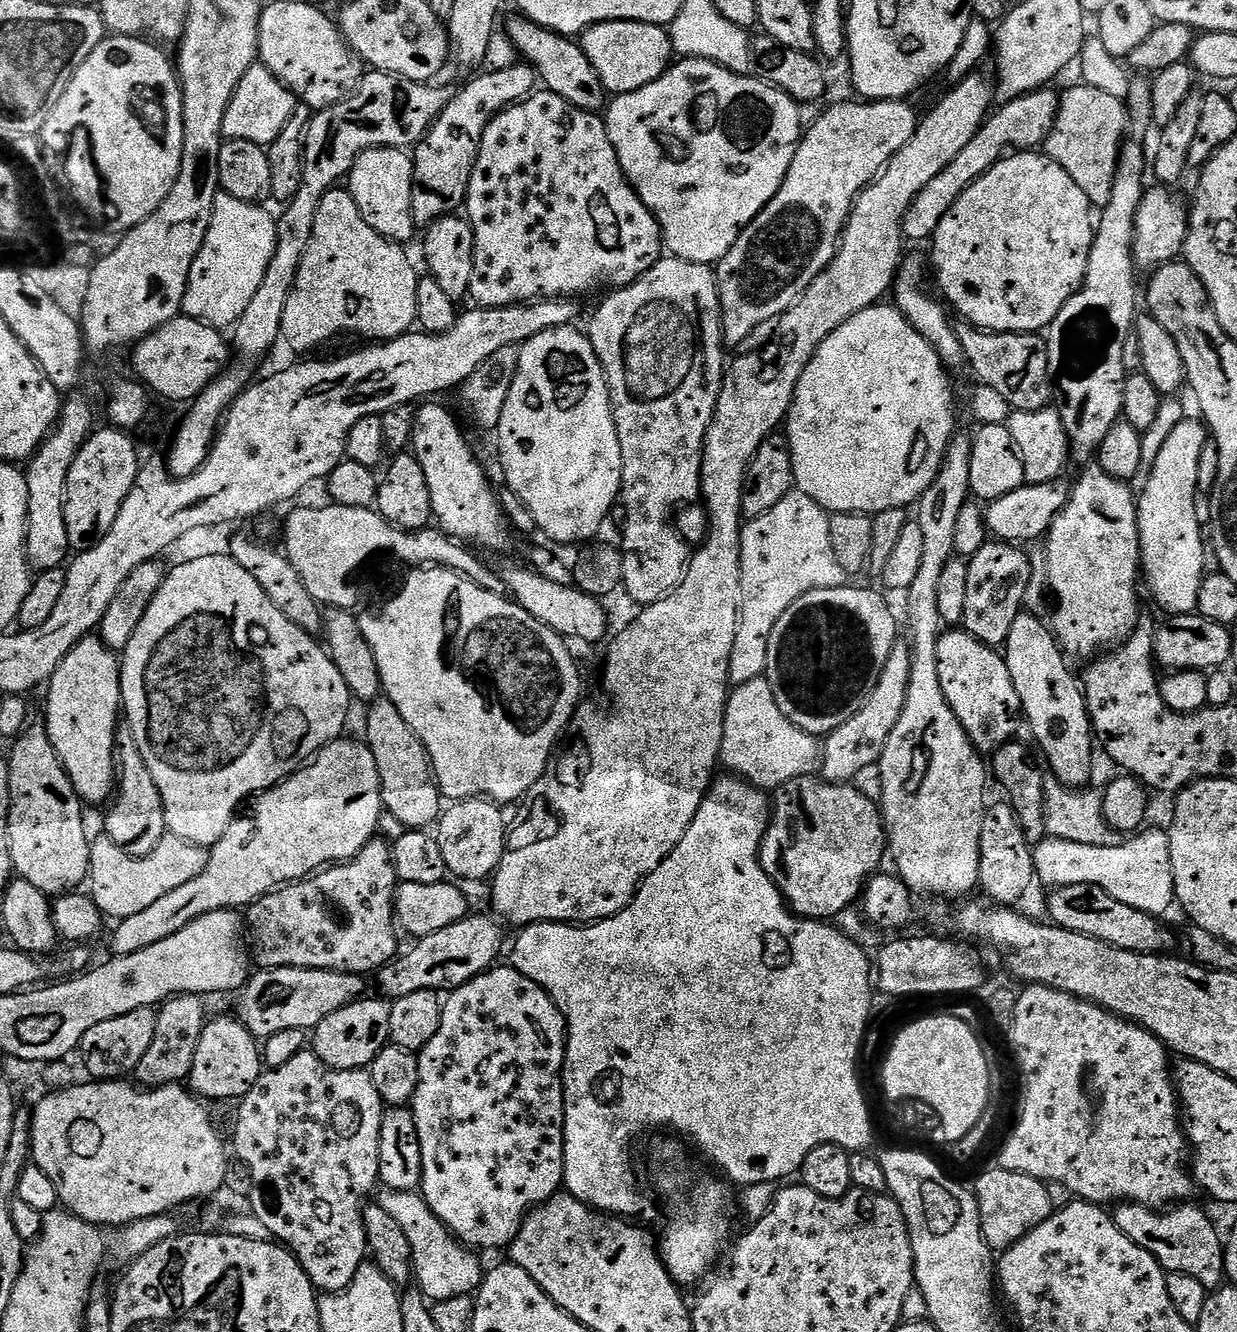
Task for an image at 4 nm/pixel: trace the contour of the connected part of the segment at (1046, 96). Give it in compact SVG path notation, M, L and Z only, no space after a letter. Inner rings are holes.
M1046 87L1041 88L1038 92L1019 96L1001 103L989 115L988 119L984 121L984 125L978 130L978 134L974 134L972 141L960 151L958 158L954 158L954 162L950 162L950 166L946 166L946 170L942 170L942 174L938 174L938 178L934 178L929 185L924 186L914 198L904 219L905 241L931 241L932 236L938 230L938 222L942 222L942 218L946 218L946 214L950 214L950 206L954 206L954 202L958 202L960 195L975 180L982 178L982 174L990 171L1004 157L1017 152L1030 152L1043 145L1052 132L1056 115L1060 109L1060 96L1052 91L1051 87Z

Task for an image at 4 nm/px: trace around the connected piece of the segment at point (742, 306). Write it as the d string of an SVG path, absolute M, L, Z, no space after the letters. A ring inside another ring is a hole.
M880 100L856 103L860 104L836 104L833 108L826 109L824 113L821 111L817 115L816 120L806 128L800 137L800 145L794 154L794 162L790 162L790 170L786 170L786 178L782 182L778 194L774 194L774 198L770 198L770 202L761 210L758 218L754 218L754 222L750 222L750 226L746 226L746 230L742 230L738 242L734 242L734 246L730 246L730 254L726 254L726 258L722 258L720 263L715 265L716 282L720 285L720 327L724 329L725 345L740 344L743 340L748 339L751 341L758 329L767 320L781 316L808 289L810 282L814 282L814 278L818 278L818 274L822 274L826 270L828 263L836 257L836 249L840 247L840 235L844 233L844 223L848 220L848 215L852 213L852 205L860 197L860 193L892 161L894 154L898 154L898 150L902 150L902 146L906 146L906 142L910 142L910 138L916 133L918 115L916 116L915 110L908 105L908 102L904 100Z

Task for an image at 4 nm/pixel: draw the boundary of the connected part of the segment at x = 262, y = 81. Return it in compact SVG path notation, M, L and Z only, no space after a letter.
M257 62L252 65L250 70L246 70L242 82L238 82L238 86L232 95L230 106L226 106L226 114L222 118L222 130L220 131L220 135L224 140L254 142L261 146L273 144L278 138L278 134L282 134L286 122L290 122L290 118L296 113L297 107L298 101L296 95L294 95L293 92L265 66L265 64Z

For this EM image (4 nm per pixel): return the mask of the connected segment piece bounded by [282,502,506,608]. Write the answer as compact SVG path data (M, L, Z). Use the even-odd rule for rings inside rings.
M331 502L325 503L325 508L296 508L288 516L284 524L284 545L282 551L288 561L298 570L298 578L306 585L306 590L321 604L329 608L348 608L348 579L367 562L371 556L379 552L385 552L396 560L401 560L408 566L431 566L434 568L445 568L466 577L470 582L482 586L482 590L490 590L490 594L505 595L506 589L504 579L492 569L487 568L469 545L452 539L447 532L440 531L439 527L429 526L417 532L403 532L402 529L394 527L386 518L372 508L359 508L358 506L342 506Z

